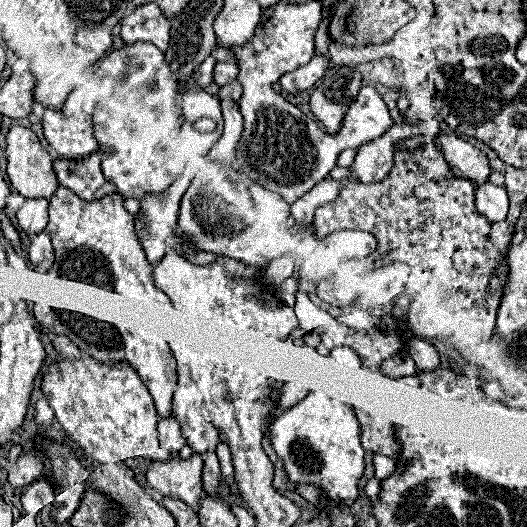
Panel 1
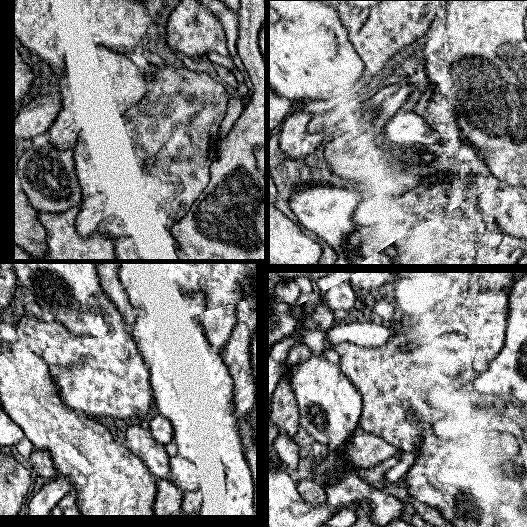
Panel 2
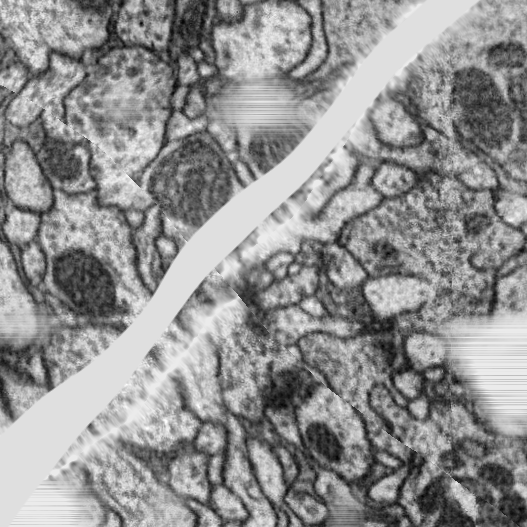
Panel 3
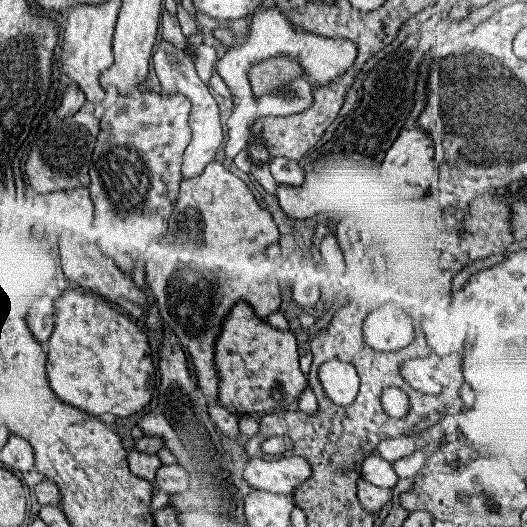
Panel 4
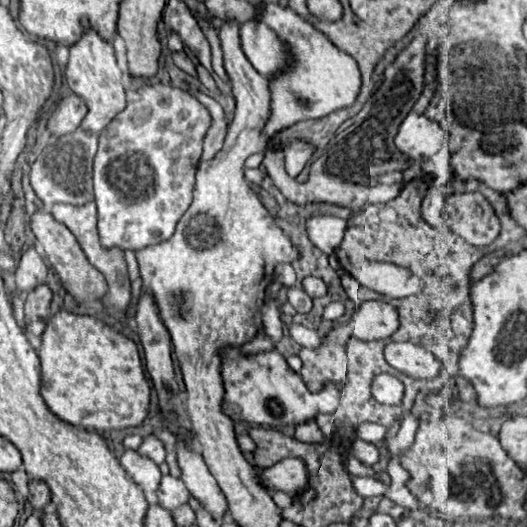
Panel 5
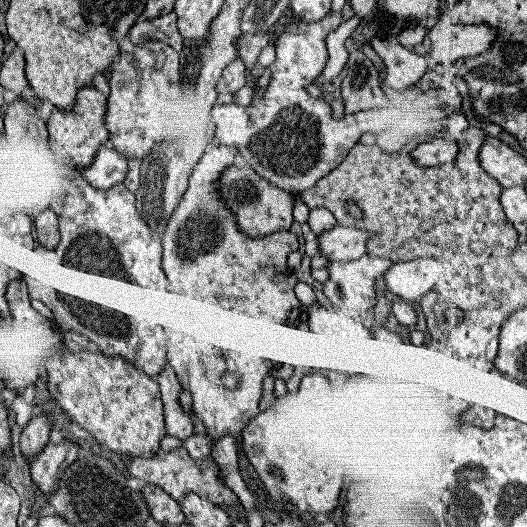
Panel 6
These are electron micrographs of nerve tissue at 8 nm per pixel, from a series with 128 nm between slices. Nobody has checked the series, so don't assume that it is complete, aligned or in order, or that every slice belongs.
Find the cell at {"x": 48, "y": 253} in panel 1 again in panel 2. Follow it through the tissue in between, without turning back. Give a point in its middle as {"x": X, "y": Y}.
{"x": 1, "y": 286}

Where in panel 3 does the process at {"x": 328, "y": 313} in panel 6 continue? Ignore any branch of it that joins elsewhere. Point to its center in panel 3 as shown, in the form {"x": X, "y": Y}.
{"x": 312, "y": 306}

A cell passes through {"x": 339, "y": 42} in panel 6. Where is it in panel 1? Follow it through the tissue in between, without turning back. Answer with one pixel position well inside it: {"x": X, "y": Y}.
{"x": 299, "y": 80}

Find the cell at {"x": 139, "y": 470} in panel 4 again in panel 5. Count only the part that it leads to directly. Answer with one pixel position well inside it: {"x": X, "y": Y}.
{"x": 147, "y": 474}

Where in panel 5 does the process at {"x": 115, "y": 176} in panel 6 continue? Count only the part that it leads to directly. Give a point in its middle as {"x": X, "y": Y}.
{"x": 64, "y": 174}

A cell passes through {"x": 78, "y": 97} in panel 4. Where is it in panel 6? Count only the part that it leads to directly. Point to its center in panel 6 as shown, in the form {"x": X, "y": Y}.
{"x": 13, "y": 76}

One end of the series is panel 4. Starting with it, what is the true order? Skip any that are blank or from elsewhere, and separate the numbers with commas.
4, 5, 2, 3, 1, 6

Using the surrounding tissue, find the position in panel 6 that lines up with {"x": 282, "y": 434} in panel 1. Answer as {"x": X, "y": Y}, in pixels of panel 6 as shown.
{"x": 260, "y": 437}

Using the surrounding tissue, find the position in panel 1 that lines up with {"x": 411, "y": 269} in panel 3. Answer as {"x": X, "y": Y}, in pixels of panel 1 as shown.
{"x": 387, "y": 263}

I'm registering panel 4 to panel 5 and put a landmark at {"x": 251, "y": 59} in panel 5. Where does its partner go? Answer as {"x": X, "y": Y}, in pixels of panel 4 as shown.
{"x": 243, "y": 46}

